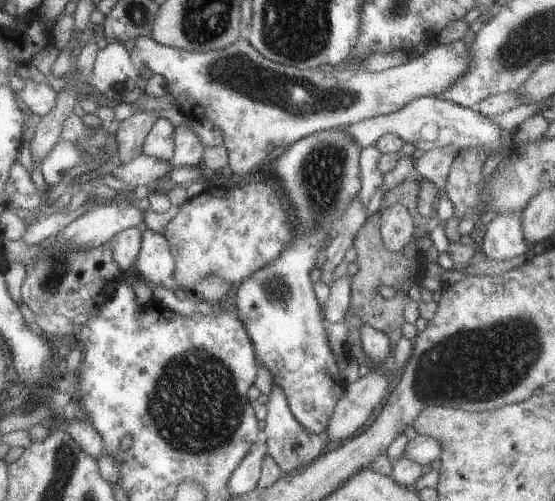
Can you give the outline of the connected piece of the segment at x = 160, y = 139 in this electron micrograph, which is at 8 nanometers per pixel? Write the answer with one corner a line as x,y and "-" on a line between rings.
159,119
159,121
155,121
155,127
147,133
139,155
171,165
171,157
173,157
173,149
175,149
173,145
175,145
175,133
173,133
171,121

